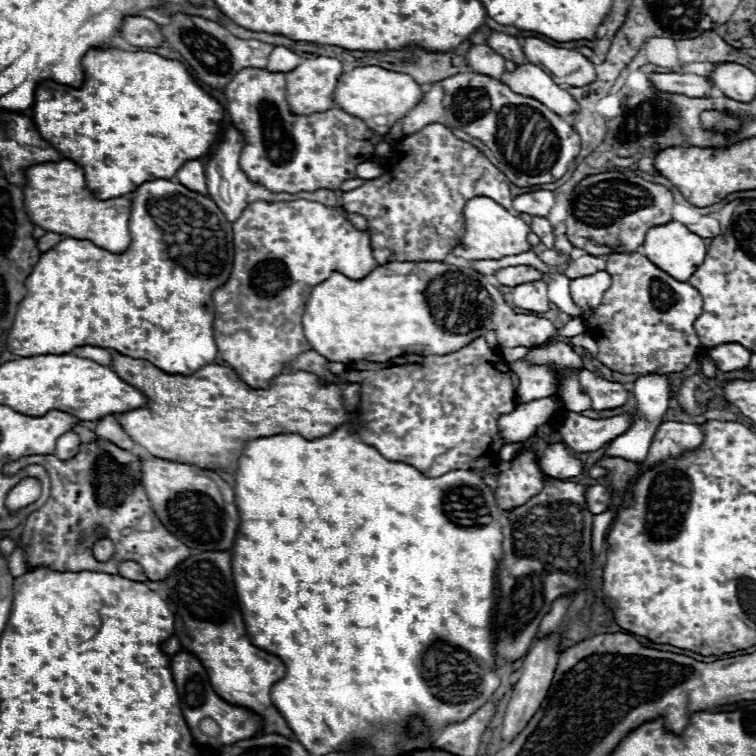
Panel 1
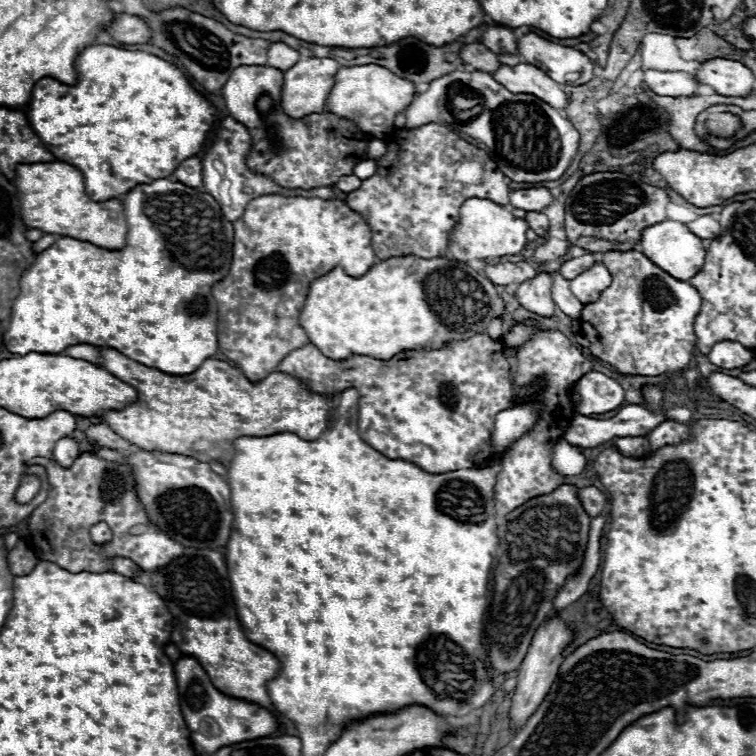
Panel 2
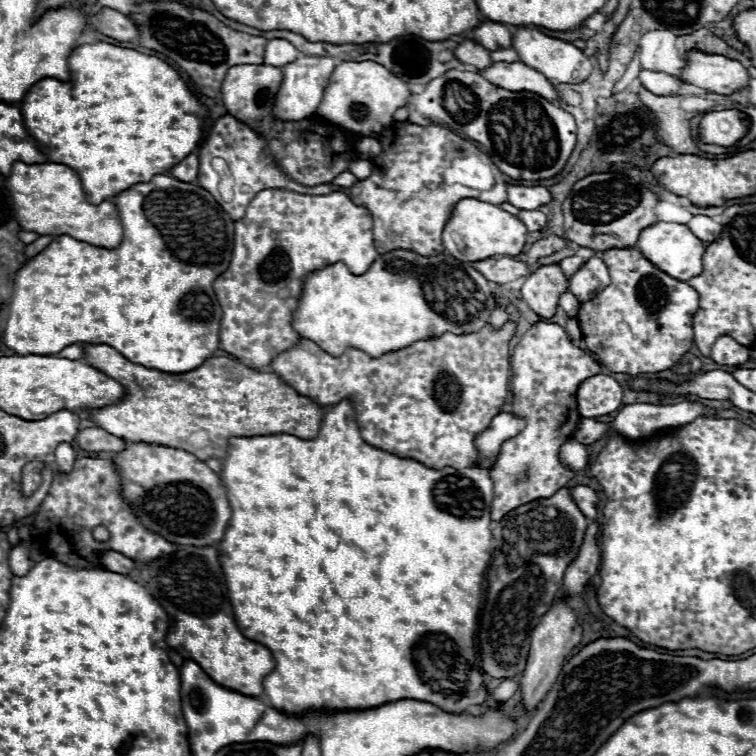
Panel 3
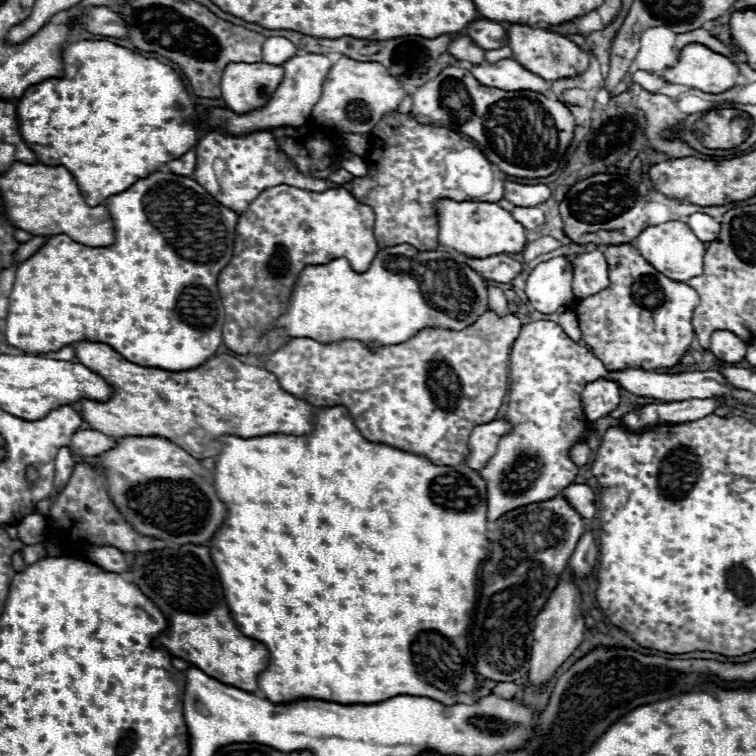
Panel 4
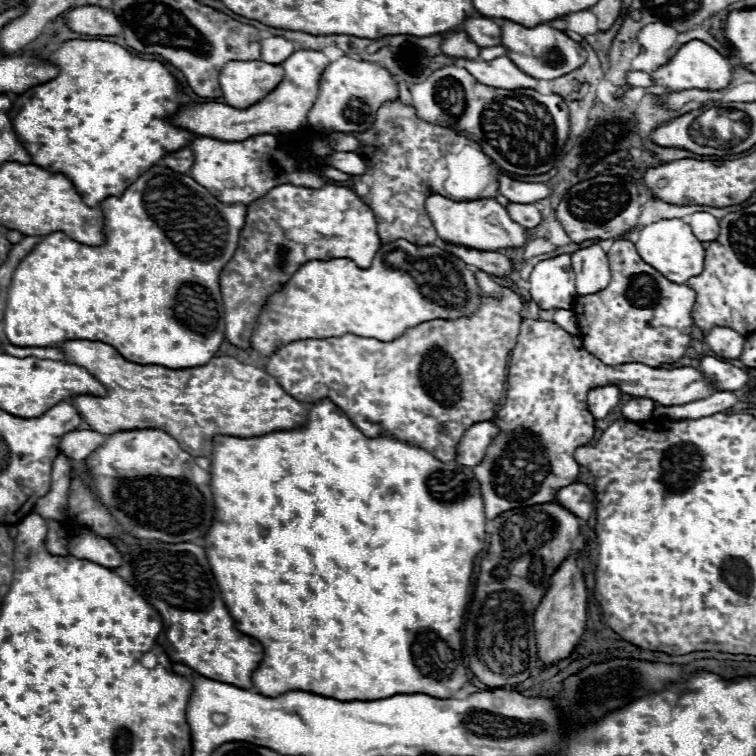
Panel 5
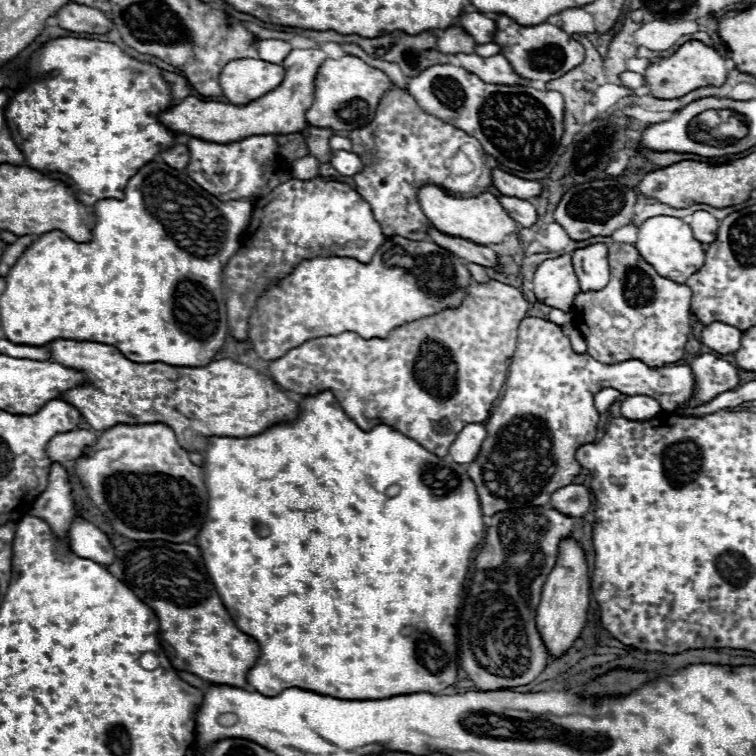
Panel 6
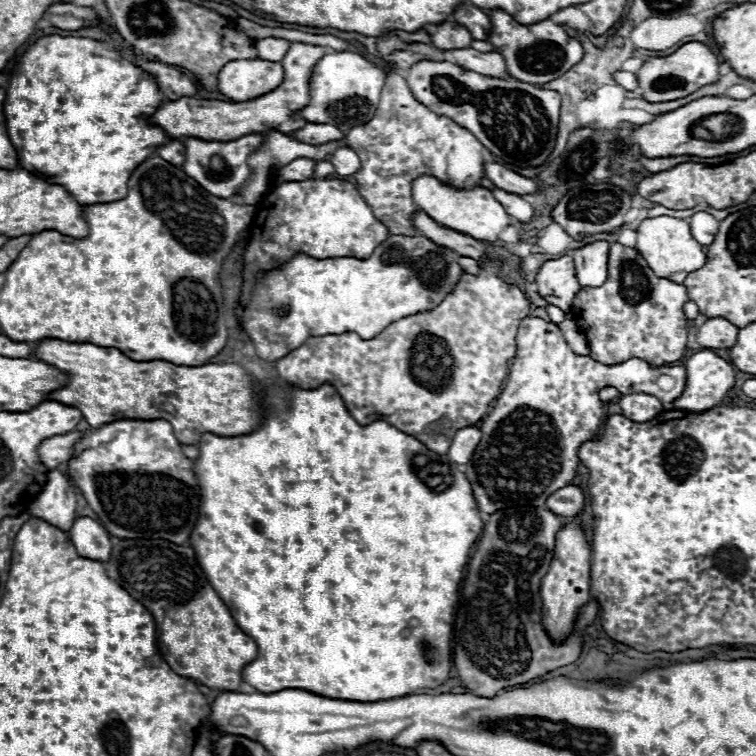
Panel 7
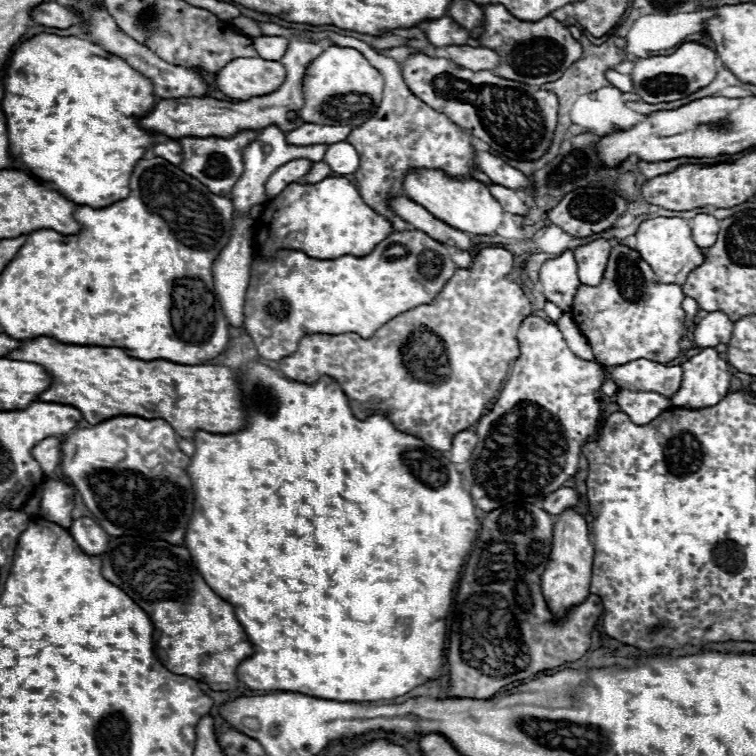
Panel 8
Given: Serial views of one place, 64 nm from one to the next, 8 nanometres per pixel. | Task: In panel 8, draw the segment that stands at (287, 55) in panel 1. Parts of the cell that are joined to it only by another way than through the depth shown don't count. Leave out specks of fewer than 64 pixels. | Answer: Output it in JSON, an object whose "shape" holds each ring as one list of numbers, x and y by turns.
{"shape":[[258,36,252,40,258,56,264,60,280,60,288,48,288,40,280,36]]}

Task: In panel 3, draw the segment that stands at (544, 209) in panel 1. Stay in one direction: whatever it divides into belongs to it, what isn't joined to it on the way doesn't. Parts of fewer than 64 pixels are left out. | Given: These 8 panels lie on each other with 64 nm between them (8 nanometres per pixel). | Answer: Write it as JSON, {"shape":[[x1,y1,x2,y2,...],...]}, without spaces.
{"shape":[[508,184,508,202,516,208,540,208,552,200,546,186,512,186]]}

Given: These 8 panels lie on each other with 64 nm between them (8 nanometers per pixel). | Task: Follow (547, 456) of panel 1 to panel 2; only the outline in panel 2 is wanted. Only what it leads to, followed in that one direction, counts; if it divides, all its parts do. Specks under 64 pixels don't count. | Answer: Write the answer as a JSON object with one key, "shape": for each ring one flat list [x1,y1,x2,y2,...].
{"shape":[[562,440,562,444,560,442,556,444,556,448,554,448,554,468,558,472,562,472,564,476,578,474,578,458,584,458,584,456,574,444,570,444,566,440]]}

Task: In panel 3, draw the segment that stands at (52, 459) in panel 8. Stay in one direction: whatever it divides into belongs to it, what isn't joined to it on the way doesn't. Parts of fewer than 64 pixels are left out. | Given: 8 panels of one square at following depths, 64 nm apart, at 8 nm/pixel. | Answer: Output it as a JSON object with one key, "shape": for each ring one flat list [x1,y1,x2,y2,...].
{"shape":[[102,428,80,430,78,436,76,436,76,444,84,452,120,452,126,446,124,440,120,440,116,436,110,436]]}

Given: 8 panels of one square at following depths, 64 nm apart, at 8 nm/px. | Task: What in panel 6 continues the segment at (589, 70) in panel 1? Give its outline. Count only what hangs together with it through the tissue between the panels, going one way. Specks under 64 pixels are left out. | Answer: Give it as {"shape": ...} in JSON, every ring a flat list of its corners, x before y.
{"shape":[[498,14,494,22,496,22,494,42,500,46,500,52,502,52,502,56,506,56,512,70,526,80,550,82,554,78,564,76,566,72,570,72,584,60,582,44,576,42,574,38,570,38,558,26,552,26,548,22,542,22,536,26,520,26,504,14]]}

